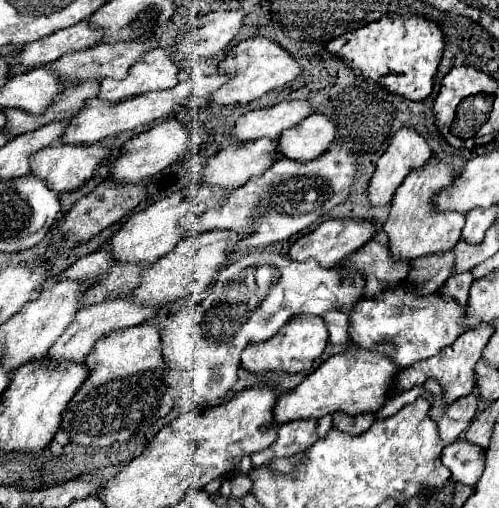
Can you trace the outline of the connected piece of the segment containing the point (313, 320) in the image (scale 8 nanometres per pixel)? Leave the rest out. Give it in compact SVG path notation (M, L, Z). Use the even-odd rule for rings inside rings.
M321 316L291 318L287 322L287 326L283 326L277 332L277 336L273 336L271 340L247 346L247 350L243 350L243 354L241 354L241 366L251 374L257 374L257 372L285 372L285 374L305 372L323 354L327 338L329 338L327 326Z

